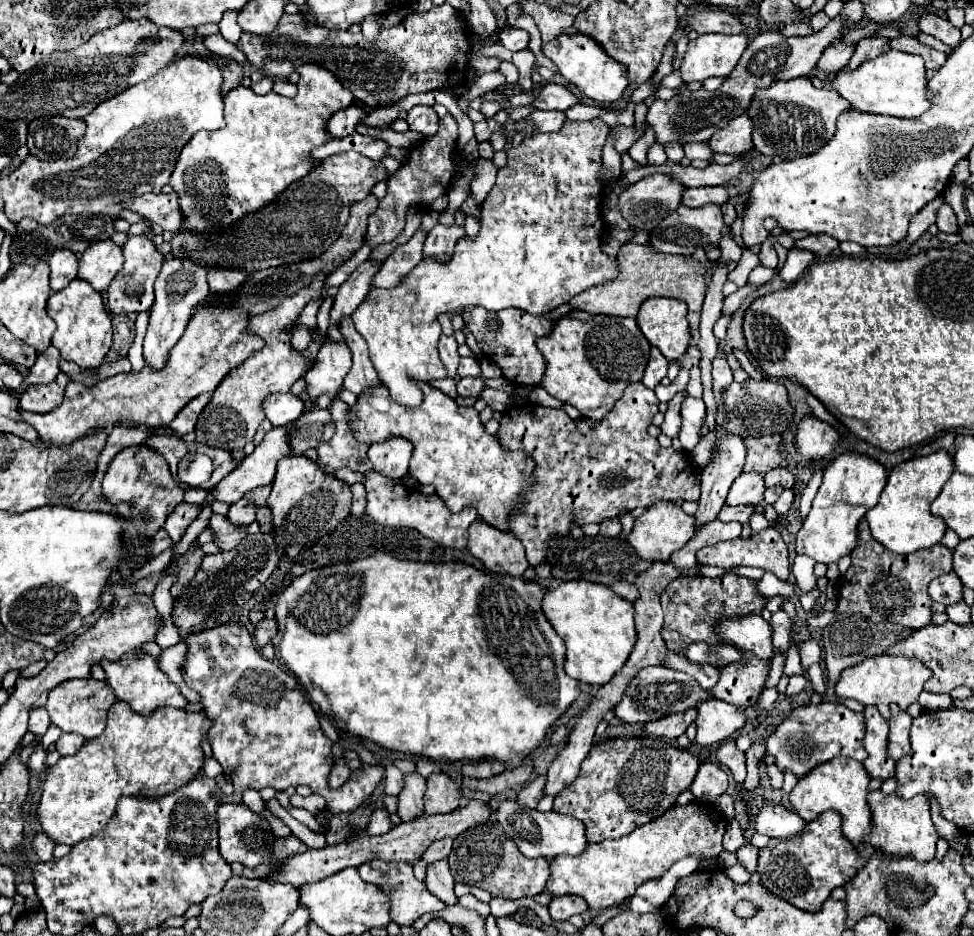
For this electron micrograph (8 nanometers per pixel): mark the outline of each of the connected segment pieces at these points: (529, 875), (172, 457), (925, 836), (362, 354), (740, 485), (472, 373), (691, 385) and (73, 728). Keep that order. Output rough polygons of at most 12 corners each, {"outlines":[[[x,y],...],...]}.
{"outlines":[[[497,821],[455,837],[457,883],[493,897],[545,891],[549,861],[527,859]],[[181,437],[147,439],[151,447],[161,451],[173,475],[179,461],[189,453],[189,443]],[[867,795],[871,831],[859,841],[887,857],[931,861],[929,799]],[[351,317],[343,319],[341,335],[351,347],[353,367],[343,387],[363,395],[379,387],[365,339]],[[741,473],[727,505],[765,505],[761,473]],[[461,357],[459,377],[481,377],[475,357]],[[691,367],[691,379],[687,393],[691,397],[701,397],[701,377],[699,367]],[[71,679],[47,699],[53,725],[95,739],[117,701],[107,683]]]}

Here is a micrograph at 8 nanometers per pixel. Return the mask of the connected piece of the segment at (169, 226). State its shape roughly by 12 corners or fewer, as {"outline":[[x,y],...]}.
{"outline":[[175,193],[135,195],[123,209],[175,233],[183,227]]}

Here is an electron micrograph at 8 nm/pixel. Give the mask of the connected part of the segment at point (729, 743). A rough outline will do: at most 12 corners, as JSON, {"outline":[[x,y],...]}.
{"outline":[[735,739],[717,749],[717,759],[733,773],[737,783],[747,775],[747,753]]}

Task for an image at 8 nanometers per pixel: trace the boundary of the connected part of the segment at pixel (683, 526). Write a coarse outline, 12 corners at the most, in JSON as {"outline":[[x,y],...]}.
{"outline":[[673,501],[635,519],[629,543],[641,559],[669,561],[693,537],[695,519]]}

